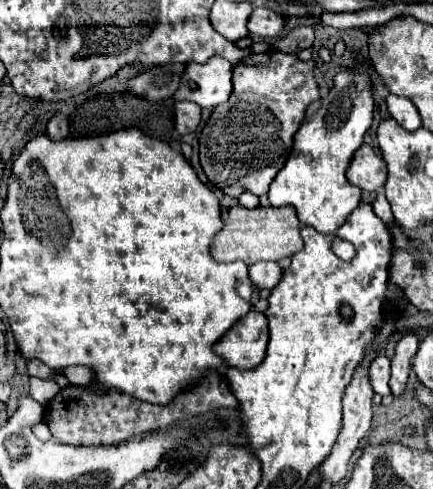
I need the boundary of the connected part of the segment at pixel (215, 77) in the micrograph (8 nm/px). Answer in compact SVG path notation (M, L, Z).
M211 57L207 63L187 63L175 101L193 101L199 107L217 107L225 103L233 91L231 83L233 65L223 57Z

